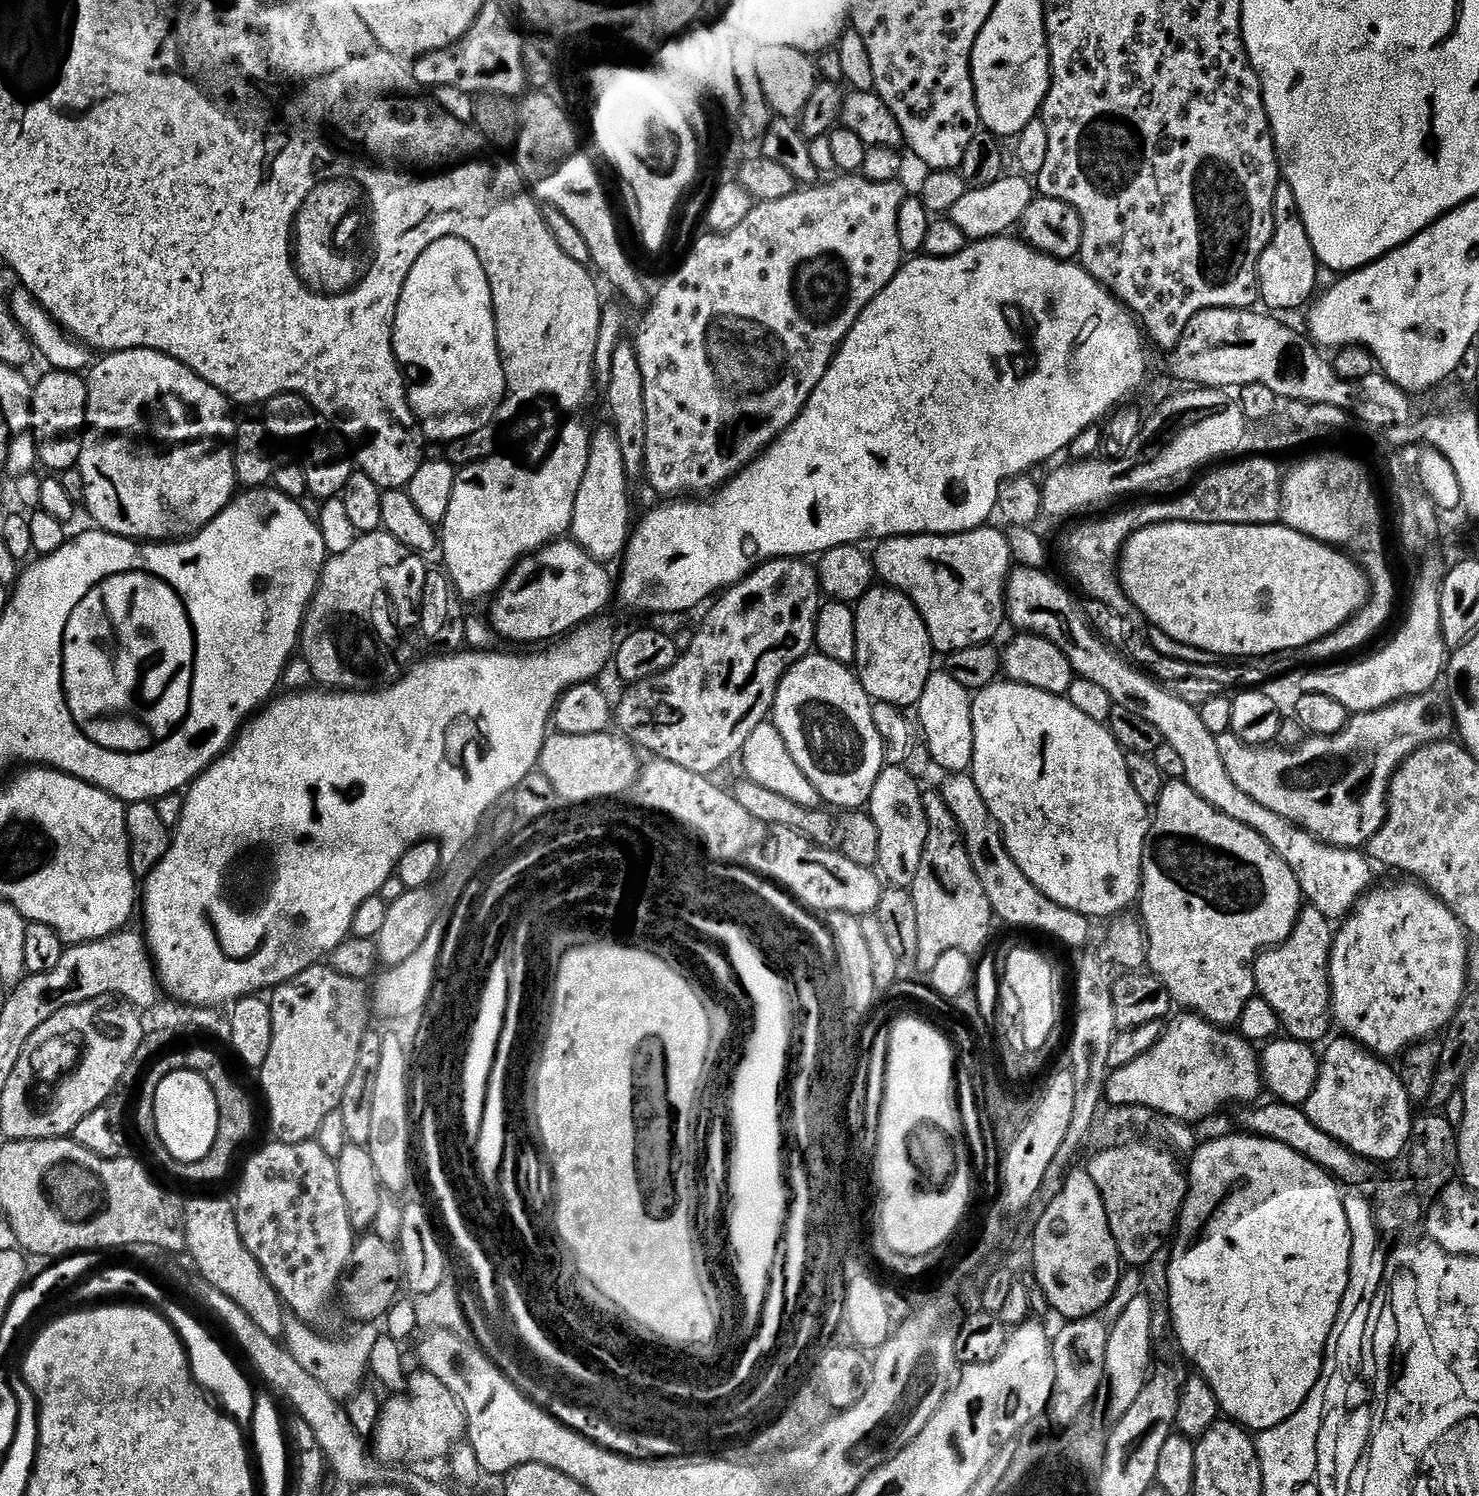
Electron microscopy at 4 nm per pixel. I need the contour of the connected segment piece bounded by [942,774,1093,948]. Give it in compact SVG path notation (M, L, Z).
M952 774L947 777L942 795L946 806L950 806L950 814L958 822L960 832L970 854L970 862L974 866L974 874L978 874L978 882L982 882L982 890L986 890L986 898L990 898L990 906L997 921L1005 920L1008 924L1020 928L1037 928L1048 936L1057 936L1064 944L1072 948L1080 948L1092 936L1093 921L1074 910L1066 910L1066 906L1058 906L1046 894L1042 894L1022 874L1022 870L1010 858L1004 845L1004 833L1000 831L998 822L990 814L990 806L982 799L978 786L971 775Z

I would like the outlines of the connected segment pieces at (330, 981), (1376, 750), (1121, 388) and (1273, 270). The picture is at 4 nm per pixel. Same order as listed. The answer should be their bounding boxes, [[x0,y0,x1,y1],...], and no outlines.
[[258,963,370,1144],[1216,690,1456,850],[618,234,1149,616],[1256,182,1322,314]]

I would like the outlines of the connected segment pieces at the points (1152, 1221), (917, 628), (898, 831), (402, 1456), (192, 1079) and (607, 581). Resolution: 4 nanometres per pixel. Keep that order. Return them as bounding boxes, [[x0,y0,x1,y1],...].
[[1086,1142,1188,1270],[854,586,934,710],[868,765,929,889],[374,1370,468,1465],[154,1068,218,1164],[490,538,614,644]]

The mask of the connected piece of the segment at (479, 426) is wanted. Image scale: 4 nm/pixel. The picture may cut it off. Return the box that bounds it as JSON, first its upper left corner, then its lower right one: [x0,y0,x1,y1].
[392,238,508,446]

